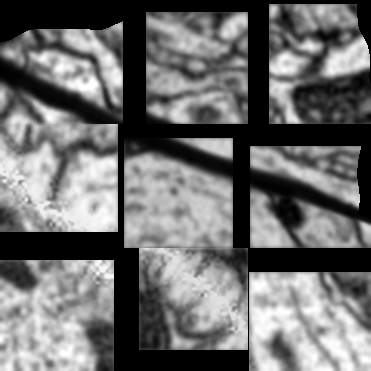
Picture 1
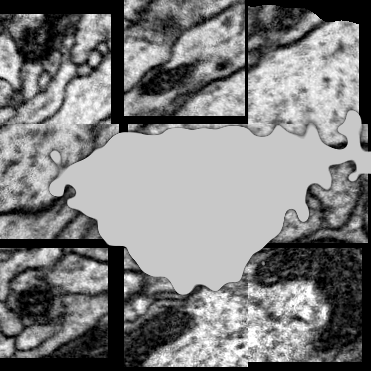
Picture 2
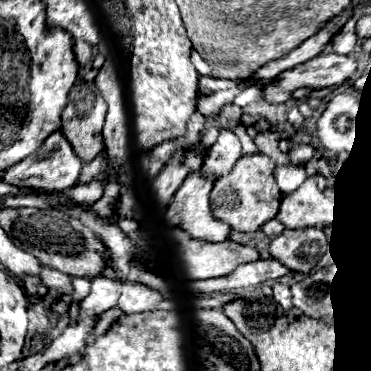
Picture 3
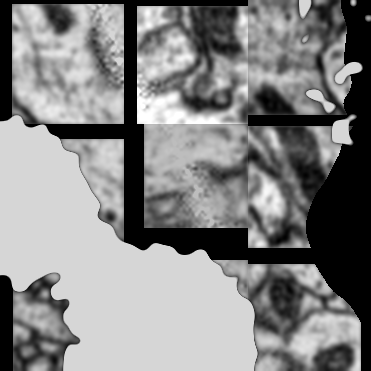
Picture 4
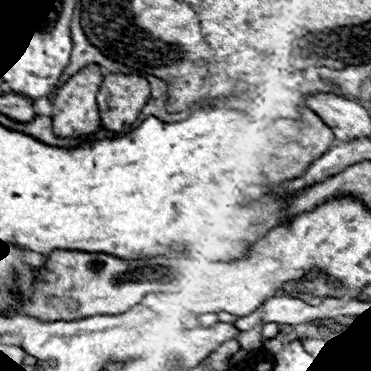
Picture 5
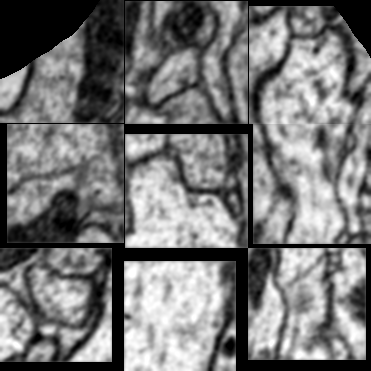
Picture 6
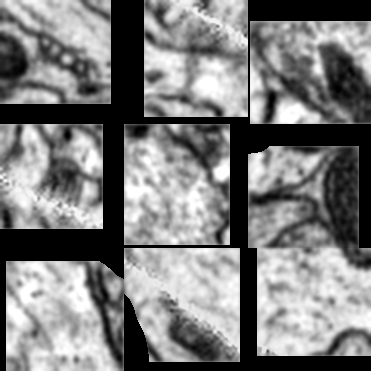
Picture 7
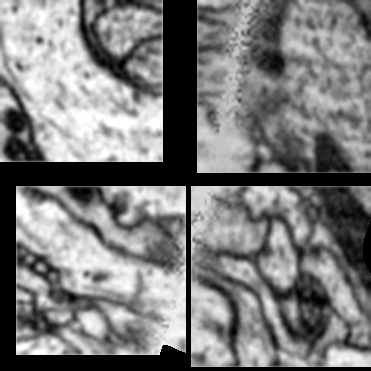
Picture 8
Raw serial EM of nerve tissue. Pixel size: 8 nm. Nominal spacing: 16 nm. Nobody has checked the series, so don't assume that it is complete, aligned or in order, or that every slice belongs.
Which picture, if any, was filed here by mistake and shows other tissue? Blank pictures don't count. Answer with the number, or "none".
3

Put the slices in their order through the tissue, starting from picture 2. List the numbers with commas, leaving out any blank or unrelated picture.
2, 6, 5, 8, 7, 1, 4

